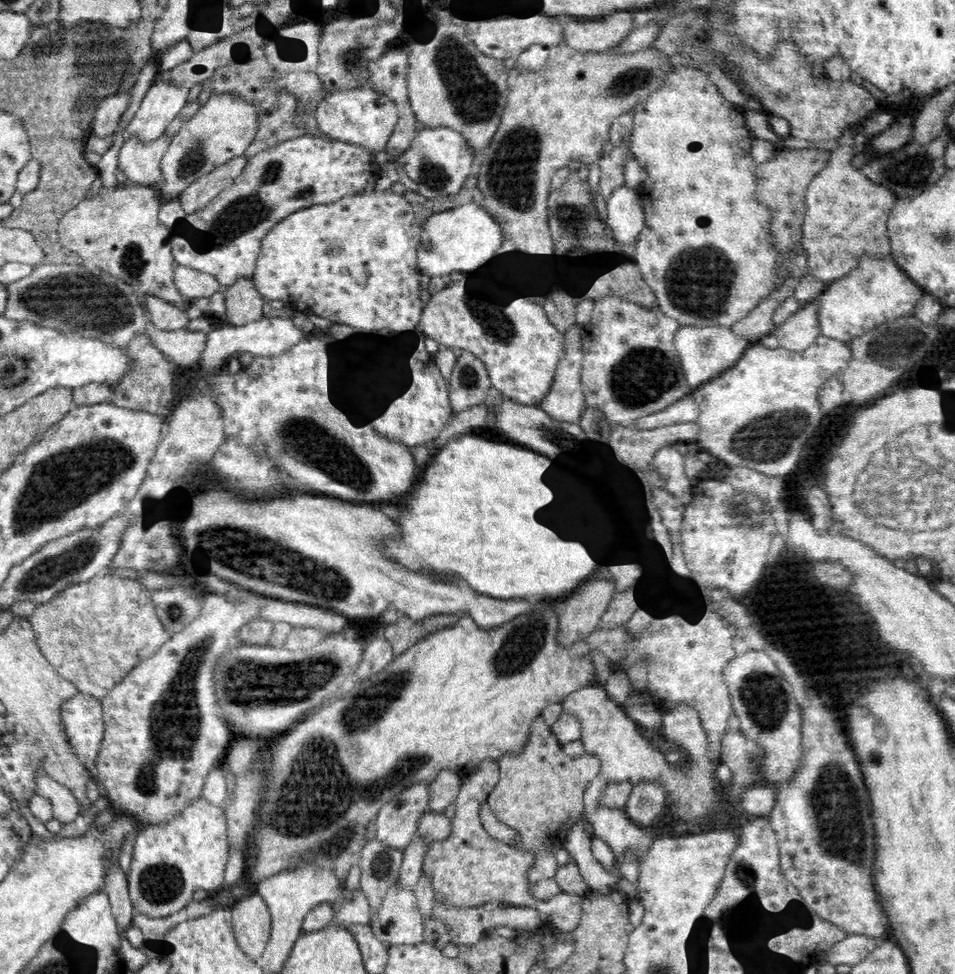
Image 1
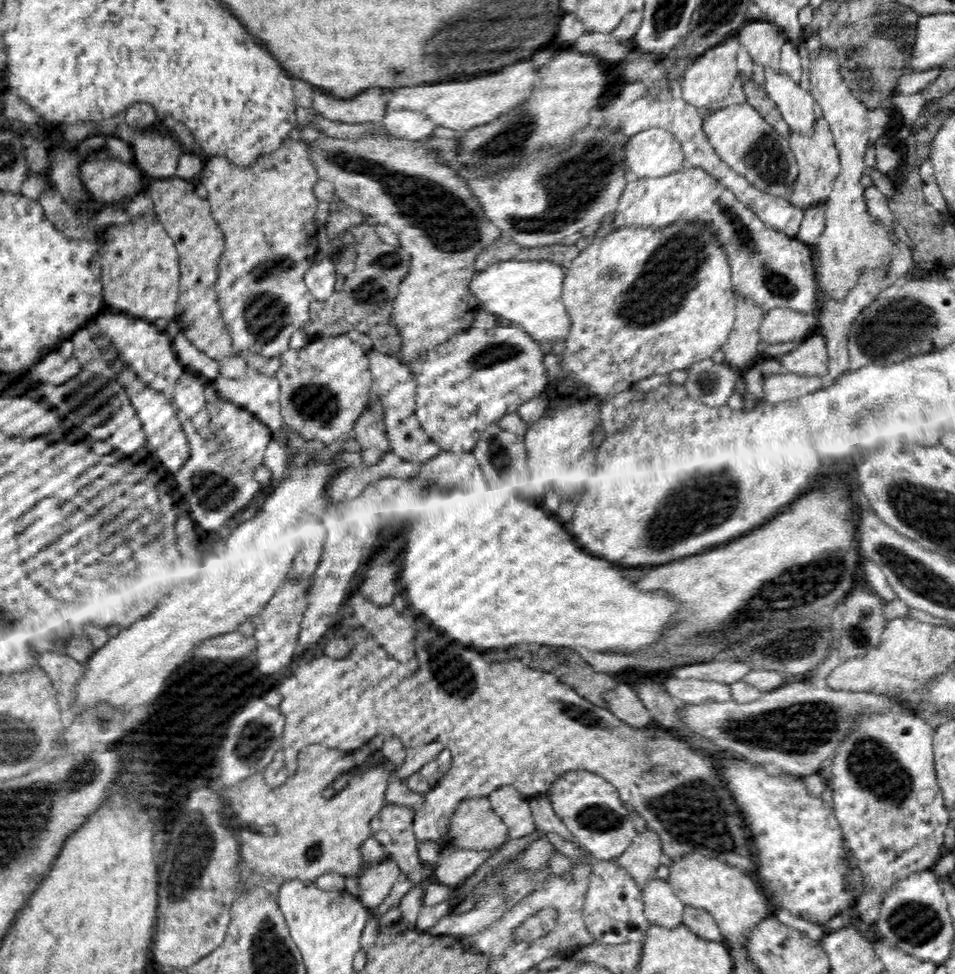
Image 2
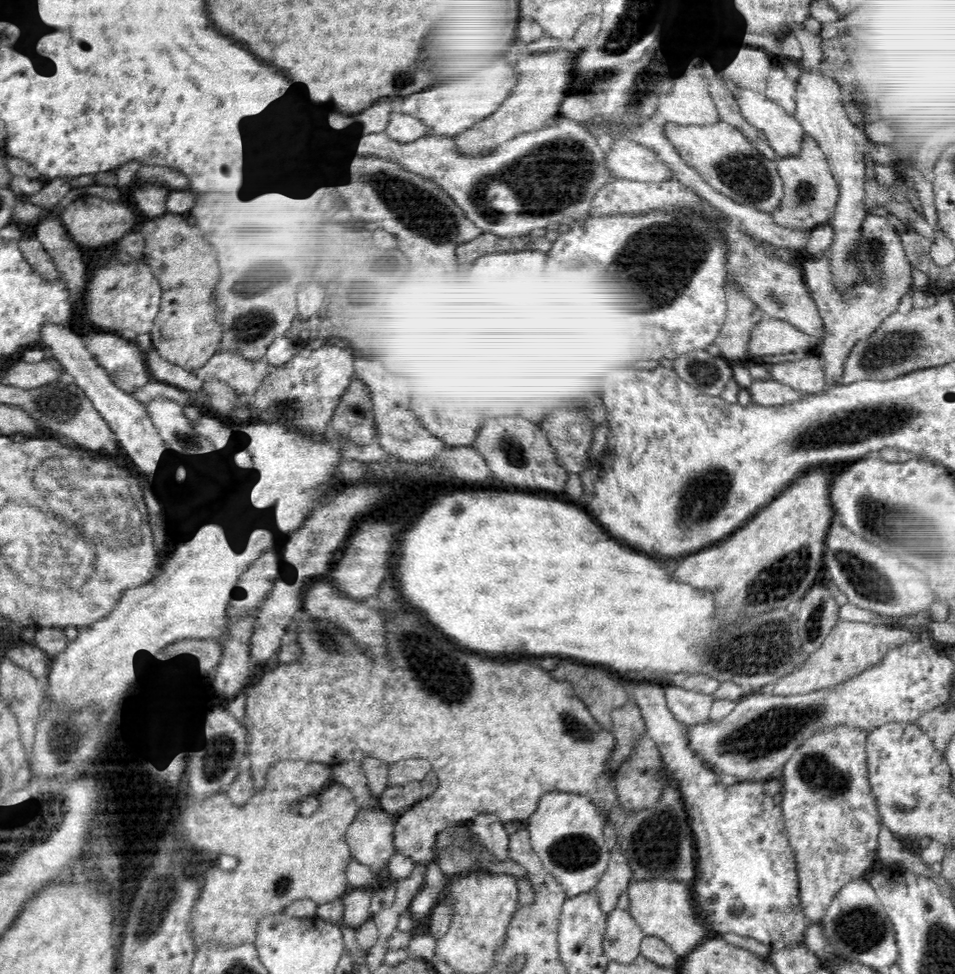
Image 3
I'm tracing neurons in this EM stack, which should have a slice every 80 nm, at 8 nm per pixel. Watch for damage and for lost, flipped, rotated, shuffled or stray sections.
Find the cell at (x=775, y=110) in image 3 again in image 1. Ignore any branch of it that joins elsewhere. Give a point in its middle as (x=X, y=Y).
(x=162, y=101)

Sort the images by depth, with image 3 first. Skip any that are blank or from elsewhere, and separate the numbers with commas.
3, 2, 1

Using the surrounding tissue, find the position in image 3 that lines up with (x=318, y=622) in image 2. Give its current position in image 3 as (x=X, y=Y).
(x=278, y=628)

